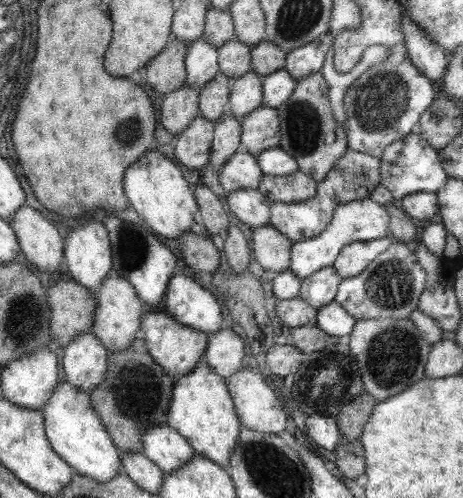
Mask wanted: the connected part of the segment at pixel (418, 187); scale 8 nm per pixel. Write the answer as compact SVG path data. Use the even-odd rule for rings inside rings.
M415 130L385 147L380 158L379 187L387 189L394 199L413 193L436 193L447 180L443 167L439 152Z

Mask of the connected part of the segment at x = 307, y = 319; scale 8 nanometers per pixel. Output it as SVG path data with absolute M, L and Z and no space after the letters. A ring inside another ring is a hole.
M298 296L289 300L280 300L276 306L276 316L279 317L284 330L316 325L317 309Z

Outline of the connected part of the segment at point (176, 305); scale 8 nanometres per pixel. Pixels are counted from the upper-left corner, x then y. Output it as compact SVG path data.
M177 269L169 279L165 291L165 313L192 329L207 335L219 330L221 310L207 290L203 290L195 279L183 276Z

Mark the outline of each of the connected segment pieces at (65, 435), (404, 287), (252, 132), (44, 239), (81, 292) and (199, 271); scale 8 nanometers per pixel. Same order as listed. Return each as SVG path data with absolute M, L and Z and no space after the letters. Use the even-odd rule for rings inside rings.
M62 383L52 390L52 396L47 400L46 405L41 409L44 414L44 432L47 434L49 445L52 446L53 452L61 457L71 468L75 470L78 475L91 477L96 481L105 482L113 475L117 475L117 468L119 468L119 456L115 446L111 444L112 438L105 432L104 426L101 426L97 414L93 412L89 404L89 396L79 392L76 386Z
M395 242L359 275L343 279L334 301L354 319L407 319L419 308L420 296L426 286L427 273L421 268L412 247Z
M261 107L251 111L240 120L240 150L252 153L254 156L268 148L275 148L280 143L279 116L276 108Z
M21 205L7 220L25 258L41 272L57 271L63 258L63 240L57 230L31 205Z
M60 279L47 289L49 309L52 310L51 341L64 347L77 335L90 332L97 308L94 291L71 279Z
M185 231L176 238L176 242L180 247L181 259L196 275L210 275L217 270L219 252L208 236L201 237Z

